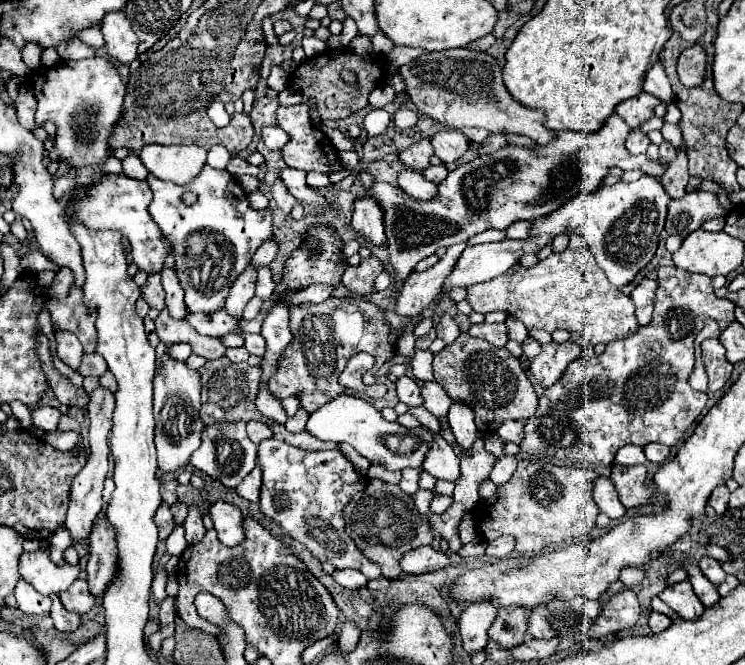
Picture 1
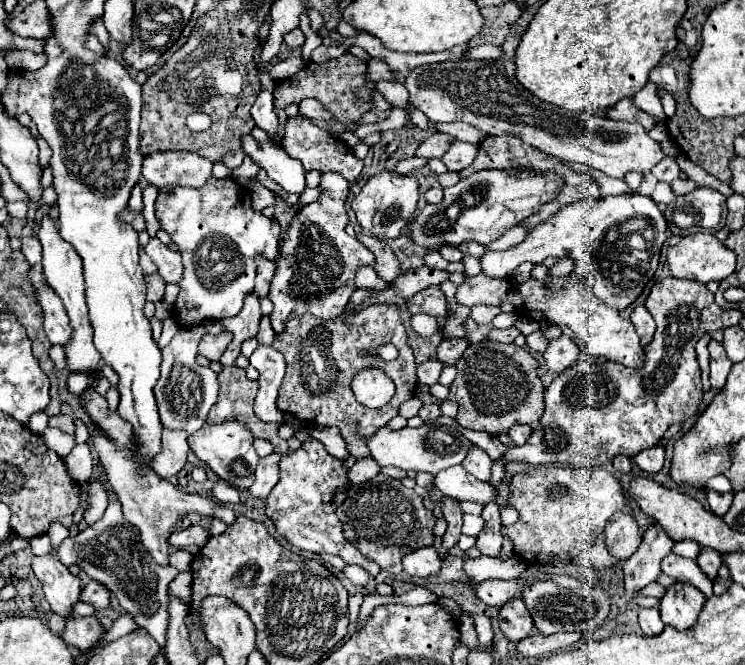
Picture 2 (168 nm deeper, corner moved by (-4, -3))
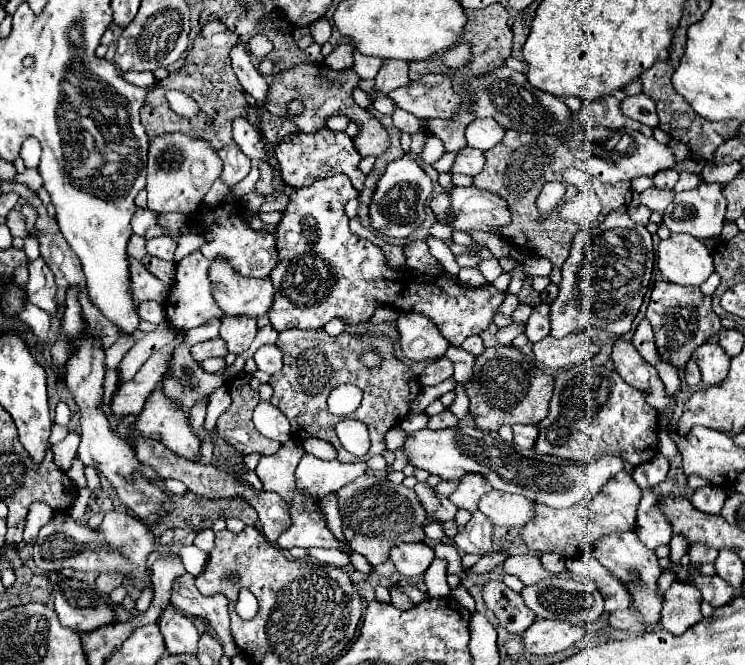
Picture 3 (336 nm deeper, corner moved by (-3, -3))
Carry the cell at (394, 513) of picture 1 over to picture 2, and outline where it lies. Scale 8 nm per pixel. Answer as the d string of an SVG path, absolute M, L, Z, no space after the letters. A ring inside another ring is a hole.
M378 473L374 479L352 485L346 501L336 509L338 519L344 525L344 537L368 559L376 561L384 571L400 573L402 557L420 547L432 545L432 527L436 517L424 507L422 497L414 489L404 487L398 479Z

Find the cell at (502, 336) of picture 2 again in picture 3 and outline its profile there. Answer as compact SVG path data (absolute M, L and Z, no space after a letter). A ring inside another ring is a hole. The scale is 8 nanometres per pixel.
M511 323L509 327L503 327L497 331L497 341L499 341L499 345L511 345L511 341L521 333L525 333L525 325Z

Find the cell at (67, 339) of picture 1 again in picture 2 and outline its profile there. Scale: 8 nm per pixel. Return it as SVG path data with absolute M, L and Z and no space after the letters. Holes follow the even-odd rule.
M36 263L30 267L30 283L34 287L34 295L38 305L44 311L44 331L48 341L54 345L64 345L64 341L68 341L68 337L72 335L72 327L66 315L66 309L62 305L62 299L56 295L56 291L52 291L52 287L48 285L48 281L44 279L42 273L42 265Z

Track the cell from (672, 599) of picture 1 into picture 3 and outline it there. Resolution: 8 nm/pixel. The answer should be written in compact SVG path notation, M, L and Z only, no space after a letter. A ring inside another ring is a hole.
M675 581L663 597L663 609L661 609L663 629L673 635L685 633L691 625L695 625L703 617L699 605L701 605L699 589Z

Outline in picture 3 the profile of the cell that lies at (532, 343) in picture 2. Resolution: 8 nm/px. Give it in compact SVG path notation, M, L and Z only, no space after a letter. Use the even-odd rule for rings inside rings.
M547 303L535 305L525 327L527 327L525 335L527 335L529 343L537 343L543 337L547 337L549 335L549 305Z

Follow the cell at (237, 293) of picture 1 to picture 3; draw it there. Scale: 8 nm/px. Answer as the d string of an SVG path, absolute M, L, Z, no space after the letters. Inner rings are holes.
M223 317L221 339L225 339L229 353L241 355L243 351L247 351L255 333L257 333L255 317Z

